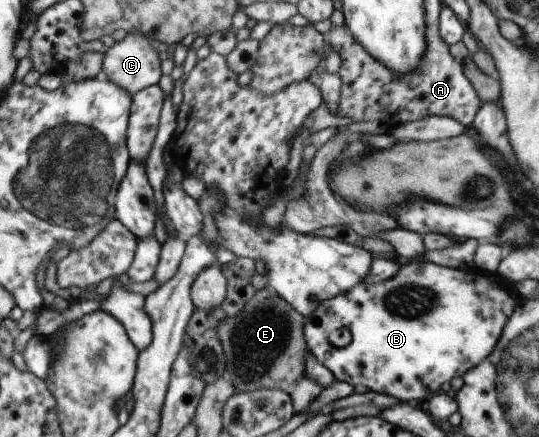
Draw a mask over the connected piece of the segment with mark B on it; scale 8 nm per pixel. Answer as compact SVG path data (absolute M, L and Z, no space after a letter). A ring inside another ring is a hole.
M424 259L413 262L398 260L398 265L397 274L386 280L377 284L361 282L347 293L320 302L315 312L303 316L304 340L308 352L324 363L339 382L352 387L365 386L369 391L388 394L403 403L427 401L433 392L439 392L443 382L467 373L492 353L520 299L511 298L489 278L479 276L471 266L449 268ZM337 328L347 328L351 334L351 342L345 348L335 348L327 342L327 332Z

